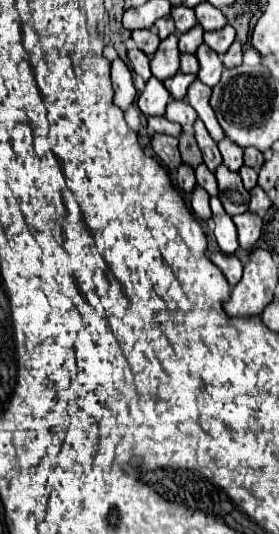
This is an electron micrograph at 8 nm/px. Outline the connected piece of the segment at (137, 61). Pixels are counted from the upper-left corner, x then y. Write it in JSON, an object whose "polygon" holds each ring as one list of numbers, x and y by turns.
{"polygon":[[131,49,129,51,129,61,133,63,133,71,137,75,141,75,145,81,149,81,153,77,153,73,149,69,149,59,147,59,147,55,141,49]]}

